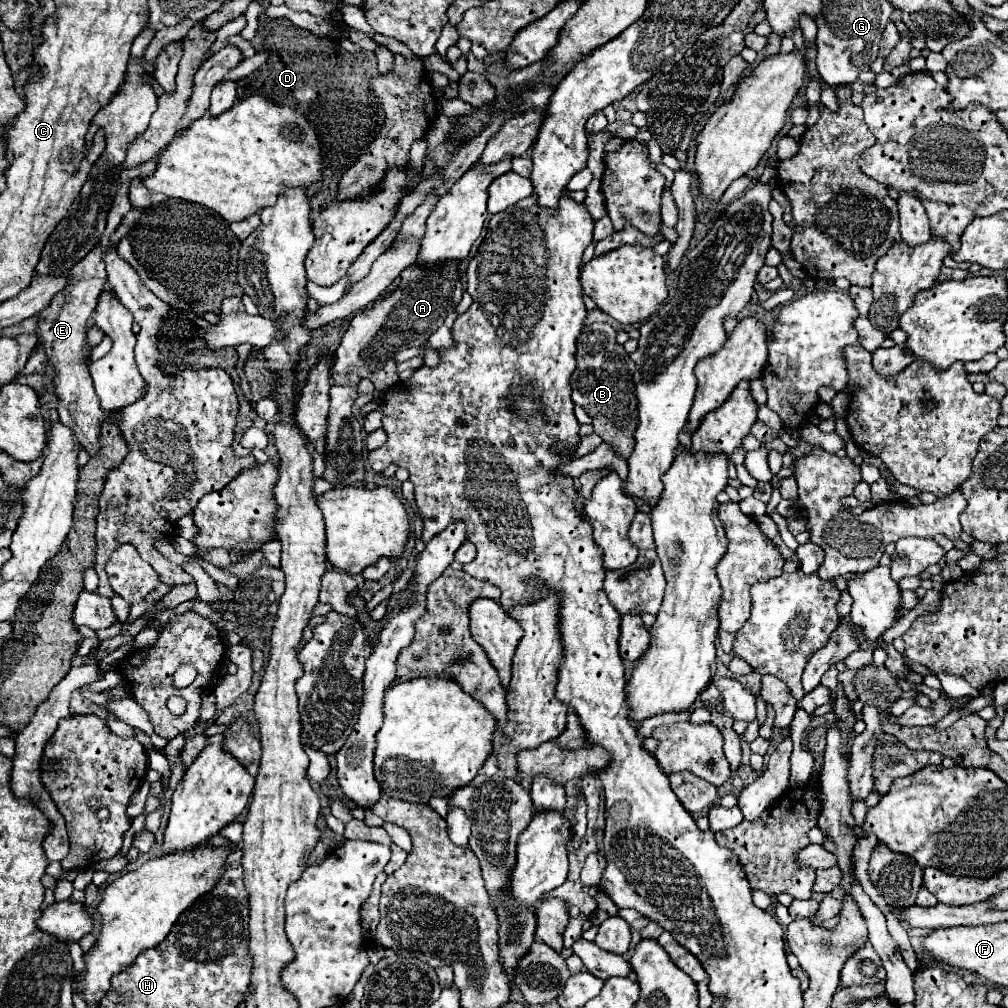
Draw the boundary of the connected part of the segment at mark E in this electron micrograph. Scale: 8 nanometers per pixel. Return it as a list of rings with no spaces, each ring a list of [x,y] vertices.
[[[94,248],[90,254],[84,256],[84,260],[80,260],[72,268],[68,286],[52,298],[48,308],[40,312],[40,324],[38,324],[38,334],[50,358],[50,364],[58,370],[54,386],[59,398],[57,404],[59,420],[64,426],[72,428],[76,440],[90,452],[90,456],[100,448],[98,432],[100,432],[100,422],[104,420],[104,412],[100,408],[100,400],[96,396],[92,376],[88,370],[90,358],[88,358],[88,336],[86,336],[86,326],[98,304],[98,296],[106,286],[102,252],[104,248]]]

